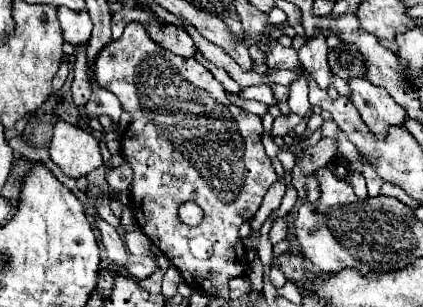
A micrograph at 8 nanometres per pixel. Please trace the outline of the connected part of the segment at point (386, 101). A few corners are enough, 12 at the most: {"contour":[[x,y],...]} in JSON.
{"contour":[[350,77],[350,99],[372,133],[400,125],[406,111],[384,87]]}

